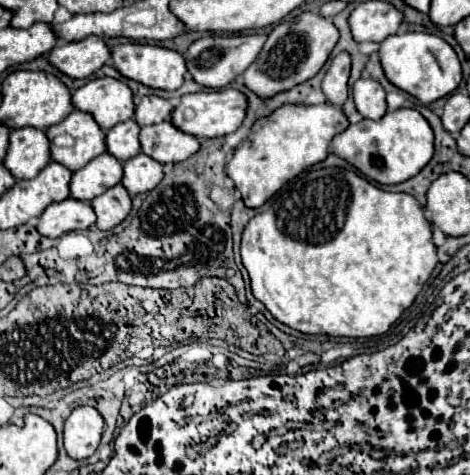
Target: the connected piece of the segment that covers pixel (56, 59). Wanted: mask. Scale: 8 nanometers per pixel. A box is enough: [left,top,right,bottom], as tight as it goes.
[48,36,112,78]

